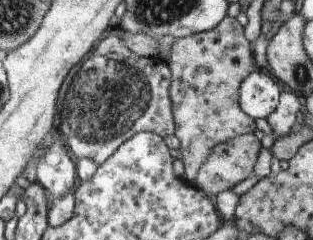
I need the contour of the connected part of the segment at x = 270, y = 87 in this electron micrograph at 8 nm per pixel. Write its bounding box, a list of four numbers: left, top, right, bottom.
[240,71,279,119]

